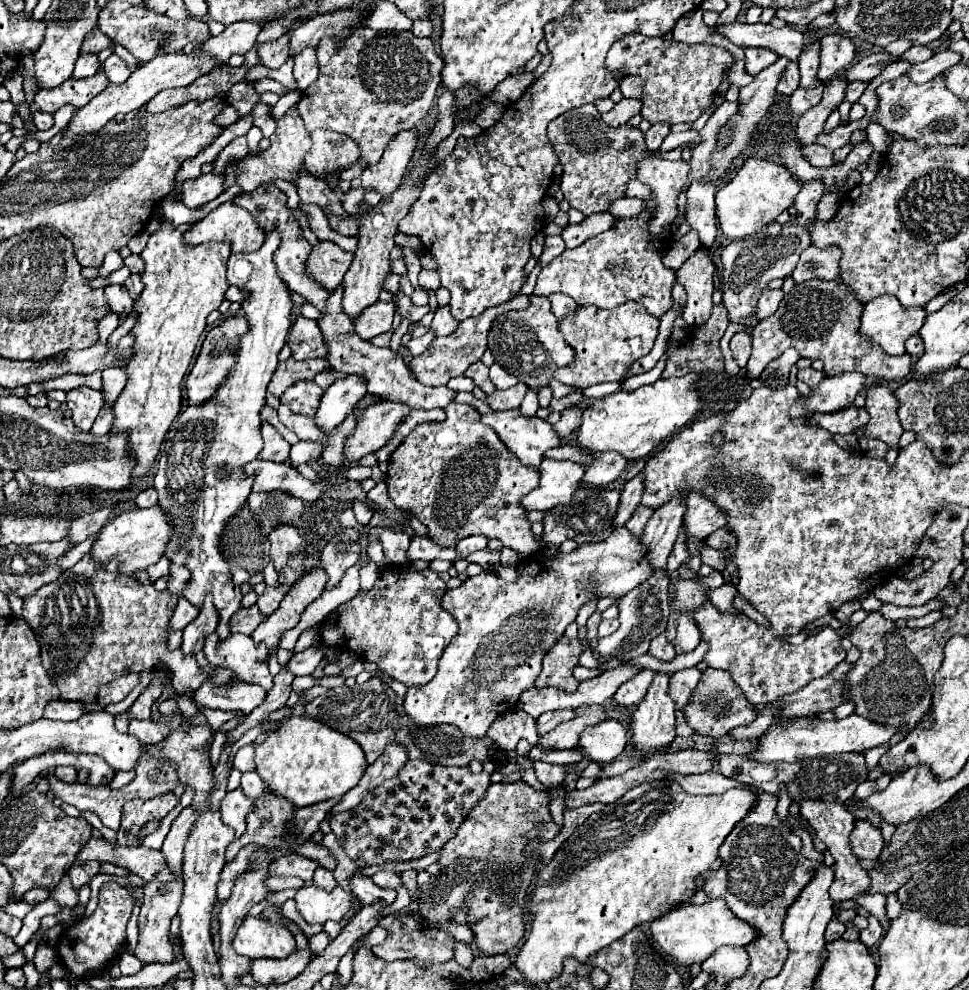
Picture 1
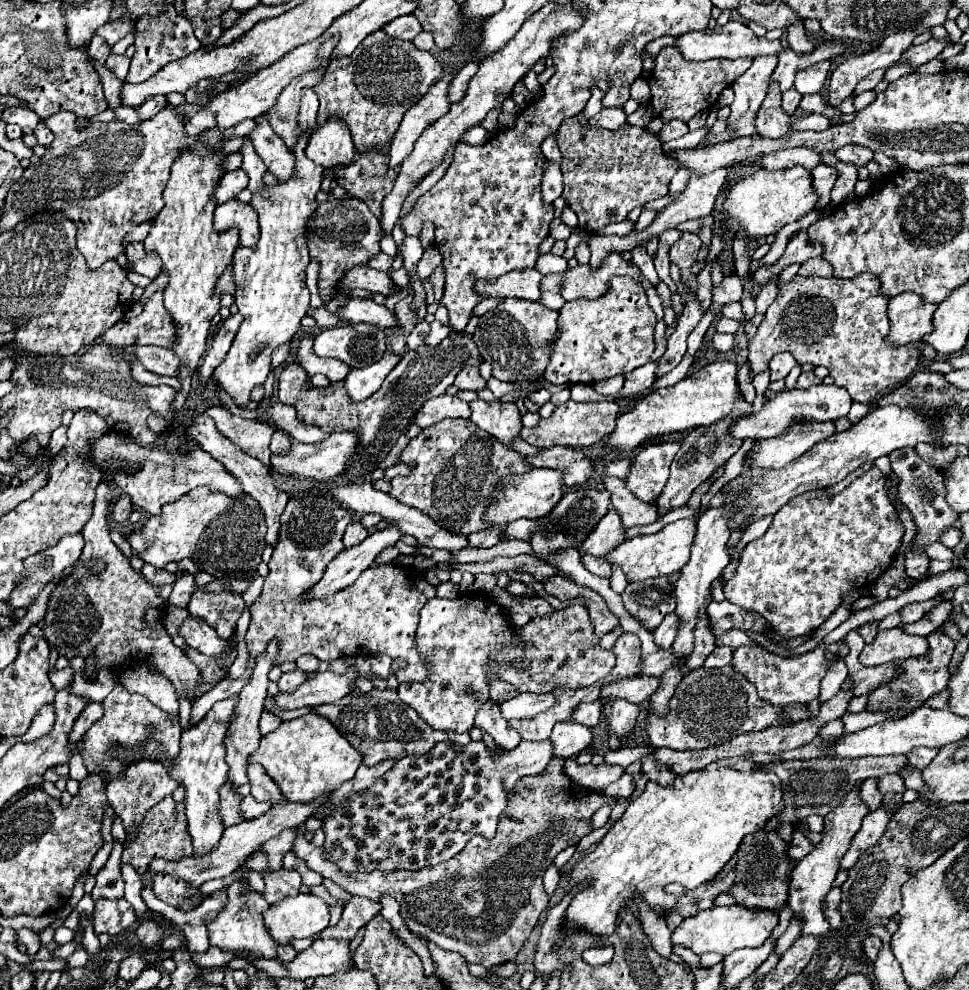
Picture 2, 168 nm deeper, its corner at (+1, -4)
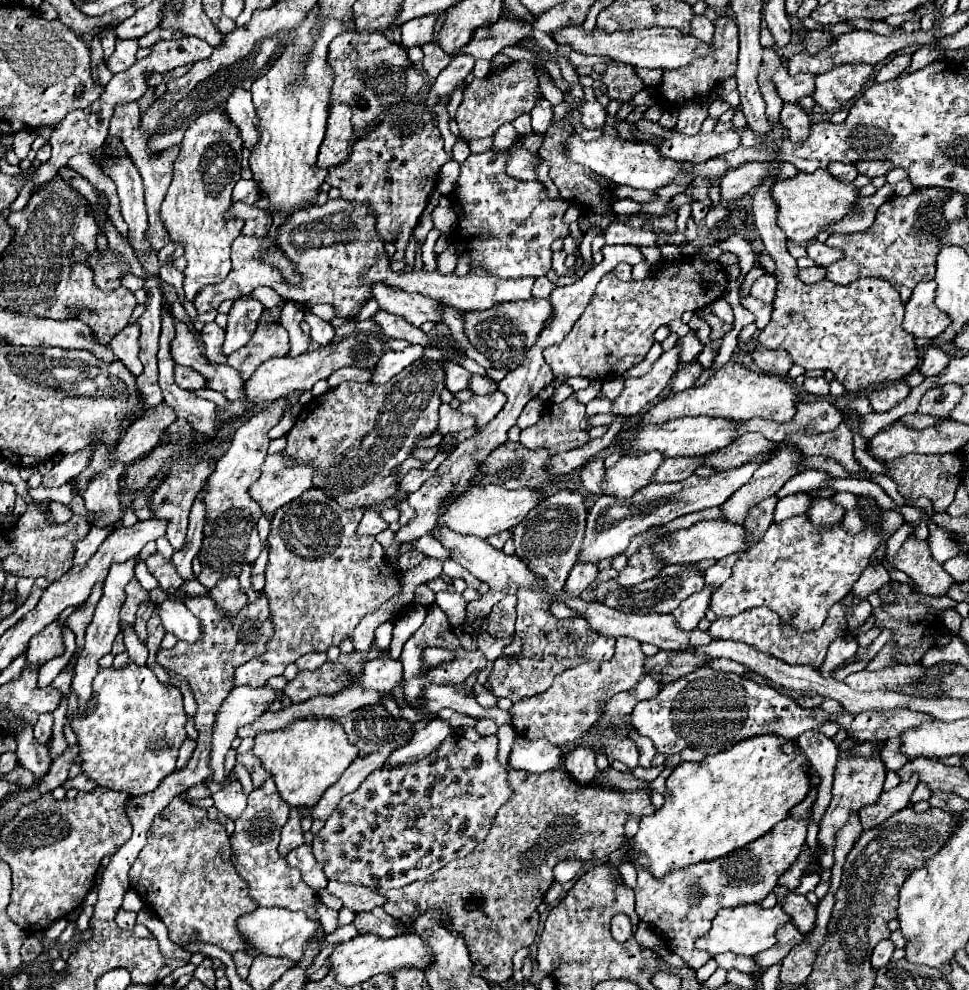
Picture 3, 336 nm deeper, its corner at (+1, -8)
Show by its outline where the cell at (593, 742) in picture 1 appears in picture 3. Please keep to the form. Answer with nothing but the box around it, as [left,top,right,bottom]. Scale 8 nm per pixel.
[508,736,562,772]

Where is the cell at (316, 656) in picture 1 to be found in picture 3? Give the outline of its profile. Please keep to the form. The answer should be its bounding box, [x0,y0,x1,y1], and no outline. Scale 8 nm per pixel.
[296,654,326,670]

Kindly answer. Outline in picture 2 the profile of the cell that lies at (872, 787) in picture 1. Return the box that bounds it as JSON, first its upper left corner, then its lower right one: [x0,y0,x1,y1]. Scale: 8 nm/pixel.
[878,774,904,794]

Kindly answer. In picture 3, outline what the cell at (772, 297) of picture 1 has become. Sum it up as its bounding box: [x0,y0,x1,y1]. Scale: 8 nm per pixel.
[750,274,778,302]

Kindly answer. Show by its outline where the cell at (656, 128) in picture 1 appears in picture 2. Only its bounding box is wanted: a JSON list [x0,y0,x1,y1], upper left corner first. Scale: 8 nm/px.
[658,120,688,144]

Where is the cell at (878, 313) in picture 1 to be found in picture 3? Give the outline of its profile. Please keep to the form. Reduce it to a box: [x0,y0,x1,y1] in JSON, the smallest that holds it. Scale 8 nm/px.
[902,280,950,338]

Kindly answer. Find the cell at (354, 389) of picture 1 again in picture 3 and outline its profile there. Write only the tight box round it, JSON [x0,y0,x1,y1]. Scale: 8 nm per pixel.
[372,346,424,384]

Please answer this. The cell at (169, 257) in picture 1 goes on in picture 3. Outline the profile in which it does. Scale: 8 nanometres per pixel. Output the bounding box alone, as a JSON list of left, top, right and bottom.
[162,108,244,300]

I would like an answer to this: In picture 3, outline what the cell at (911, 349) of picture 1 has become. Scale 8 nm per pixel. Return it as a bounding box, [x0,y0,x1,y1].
[918,346,948,376]

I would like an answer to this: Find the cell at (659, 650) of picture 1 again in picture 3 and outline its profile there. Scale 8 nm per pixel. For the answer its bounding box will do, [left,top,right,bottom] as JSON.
[672,586,714,630]

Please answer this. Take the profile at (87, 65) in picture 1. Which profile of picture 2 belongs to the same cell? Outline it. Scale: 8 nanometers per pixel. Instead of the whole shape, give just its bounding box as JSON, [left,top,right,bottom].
[86,36,110,64]

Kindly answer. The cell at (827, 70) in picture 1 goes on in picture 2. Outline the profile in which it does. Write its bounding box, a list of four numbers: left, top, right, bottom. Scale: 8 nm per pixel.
[794,60,830,94]

